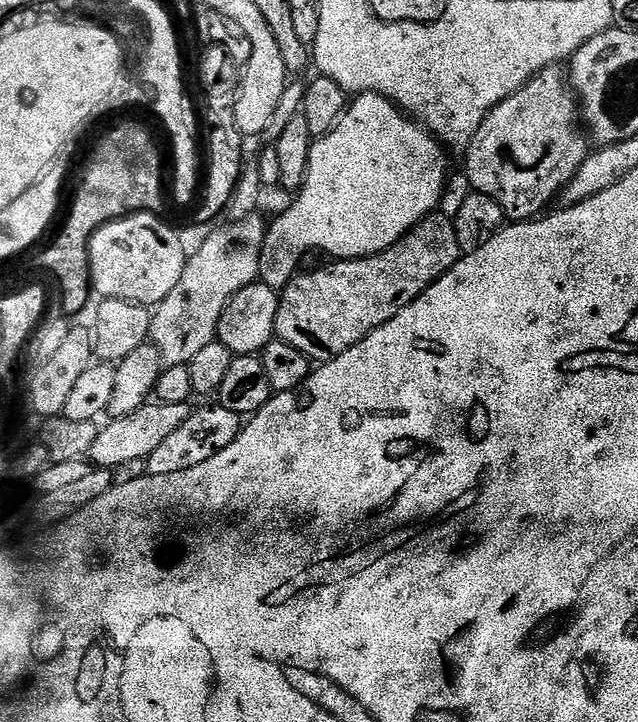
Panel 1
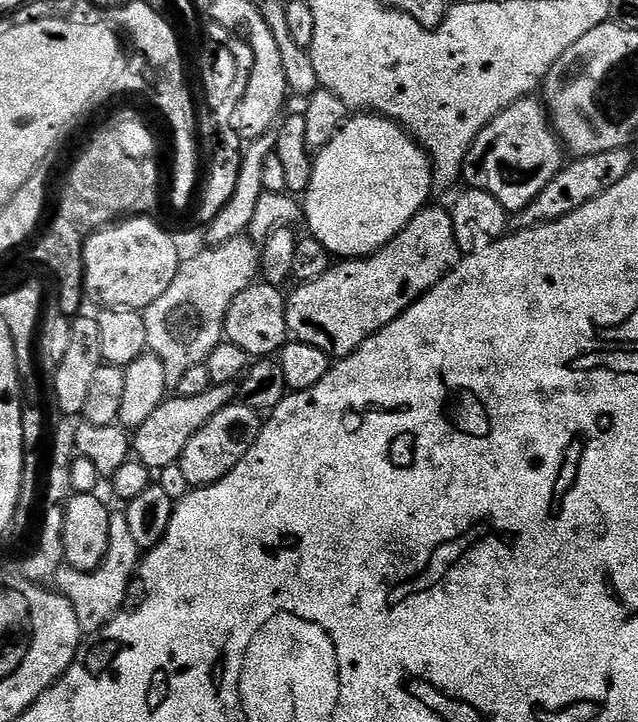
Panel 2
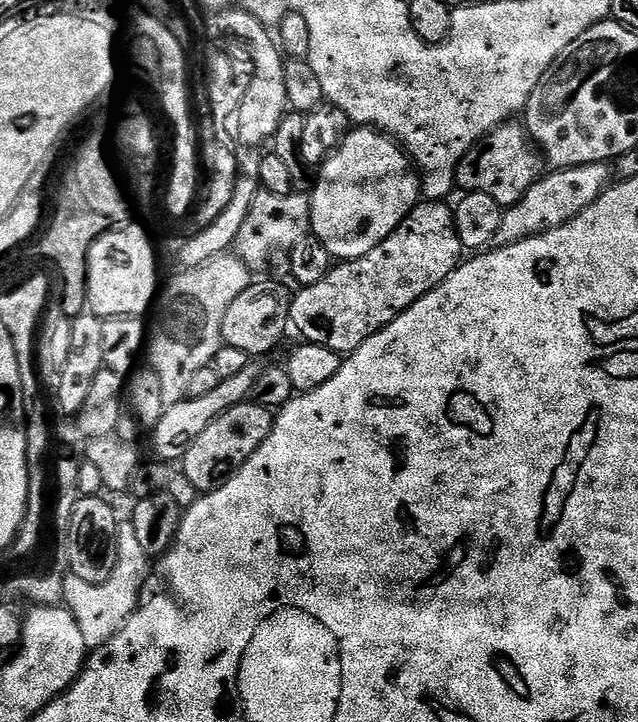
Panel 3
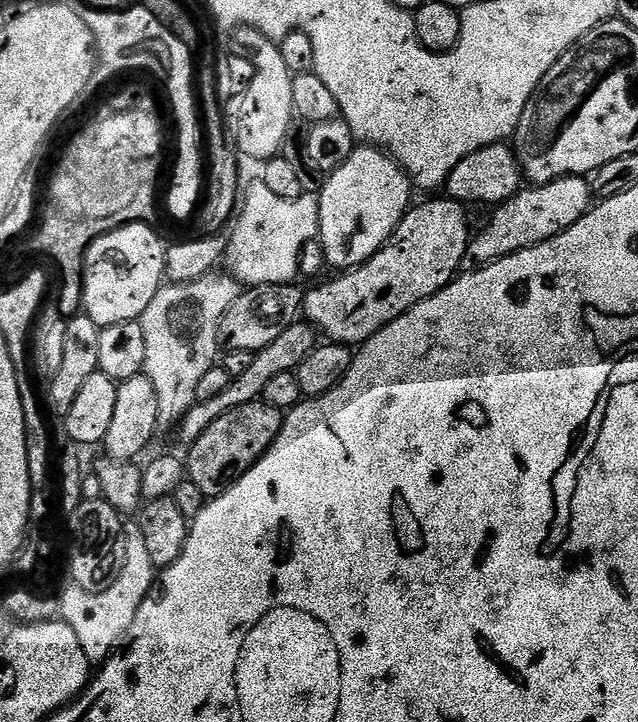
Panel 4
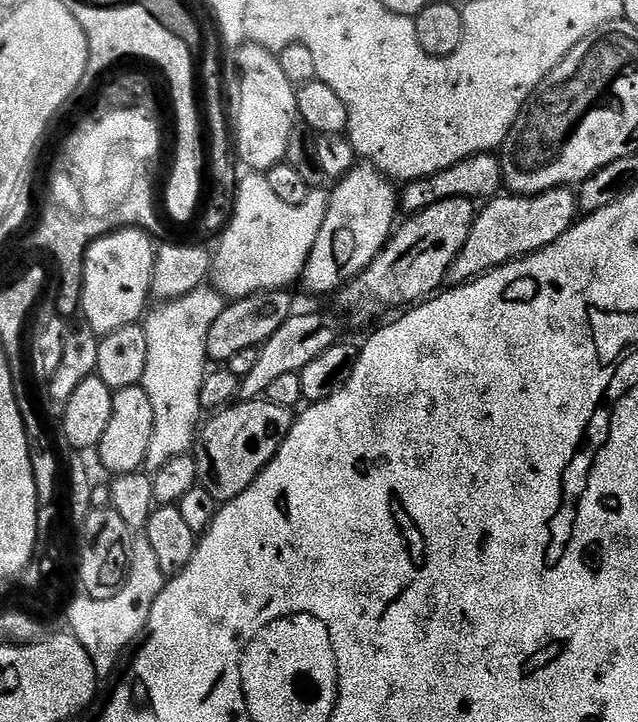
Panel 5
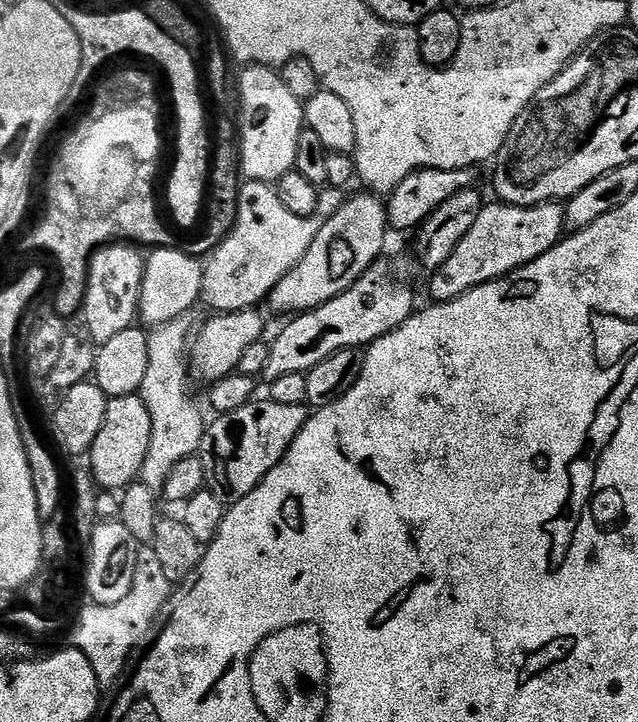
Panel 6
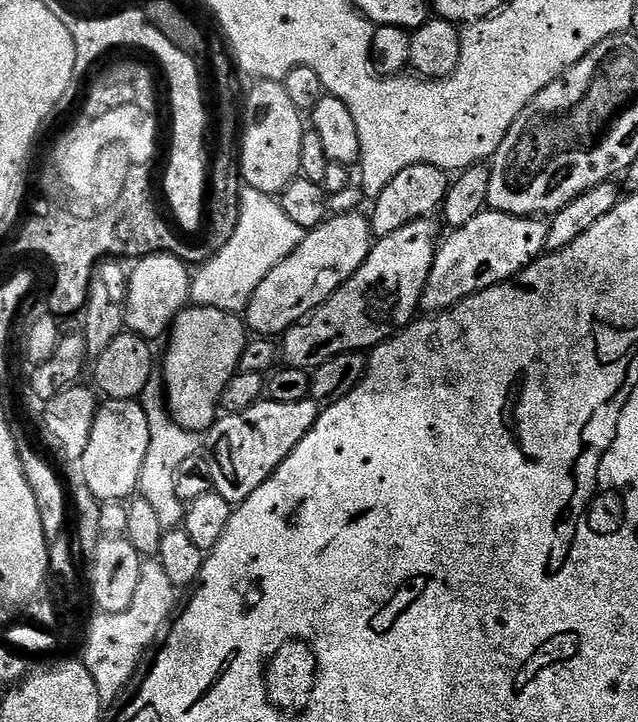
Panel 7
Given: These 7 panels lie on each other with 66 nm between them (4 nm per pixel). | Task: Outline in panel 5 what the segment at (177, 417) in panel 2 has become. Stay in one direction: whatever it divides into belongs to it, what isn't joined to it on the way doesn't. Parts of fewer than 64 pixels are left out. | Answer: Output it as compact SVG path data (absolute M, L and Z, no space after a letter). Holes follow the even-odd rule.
M304 312L293 314L278 330L274 330L266 343L259 345L258 363L254 365L254 370L246 374L240 381L239 399L258 400L267 393L270 382L274 378L279 378L281 374L291 372L301 372L306 366L306 362L314 362L318 354L326 351L330 345L337 343L341 339L340 324L332 316L323 316L320 312Z

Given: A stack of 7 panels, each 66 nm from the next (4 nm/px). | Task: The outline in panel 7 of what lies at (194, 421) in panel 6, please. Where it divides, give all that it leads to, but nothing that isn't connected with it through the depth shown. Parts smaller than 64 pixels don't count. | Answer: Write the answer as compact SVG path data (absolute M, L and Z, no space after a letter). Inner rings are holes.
M153 378L146 382L146 390L139 396L140 405L146 410L146 422L150 422L150 446L146 449L146 462L142 462L142 474L138 489L139 499L150 502L158 522L167 530L181 527L184 523L185 501L178 498L178 490L174 486L174 478L178 474L178 466L186 462L186 458L197 455L202 448L202 440L195 432L188 429L173 418L168 411L164 385Z

